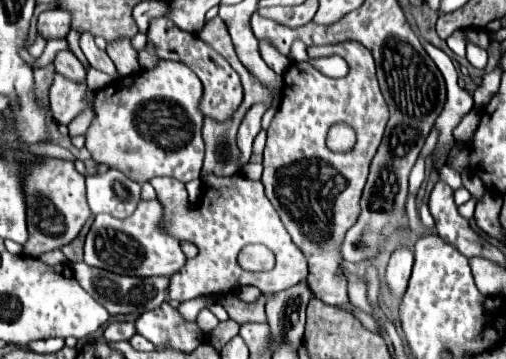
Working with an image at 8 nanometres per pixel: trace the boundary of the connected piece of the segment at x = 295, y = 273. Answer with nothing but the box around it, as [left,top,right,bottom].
[151,174,307,302]

